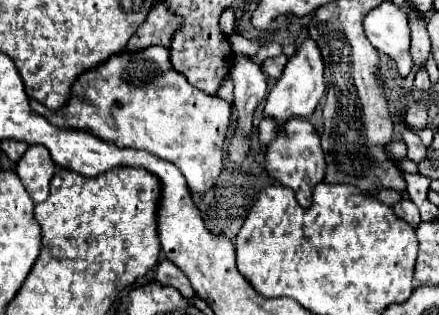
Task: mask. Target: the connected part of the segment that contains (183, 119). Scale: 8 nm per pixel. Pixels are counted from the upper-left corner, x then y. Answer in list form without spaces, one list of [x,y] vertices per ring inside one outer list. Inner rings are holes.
[[[150,46],[148,50],[140,50],[140,54],[120,54],[110,56],[106,62],[98,64],[96,68],[90,68],[82,72],[76,82],[72,84],[70,102],[66,102],[60,110],[40,110],[42,116],[46,116],[56,126],[64,128],[78,128],[88,130],[94,136],[102,140],[110,140],[120,148],[136,148],[146,150],[150,154],[156,154],[162,160],[172,162],[186,178],[188,188],[192,192],[206,192],[214,186],[218,174],[222,172],[222,160],[224,160],[224,144],[226,144],[226,130],[230,124],[232,106],[230,102],[204,94],[202,90],[196,90],[182,74],[176,74],[168,48],[164,46]]]

